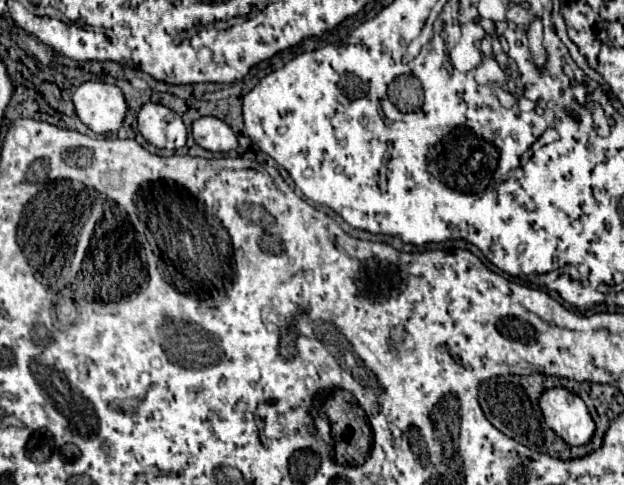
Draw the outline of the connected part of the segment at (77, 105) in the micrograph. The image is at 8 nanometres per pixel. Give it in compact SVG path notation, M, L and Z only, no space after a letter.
M84 82L72 96L76 116L94 134L114 134L120 130L126 114L122 90L104 82Z

